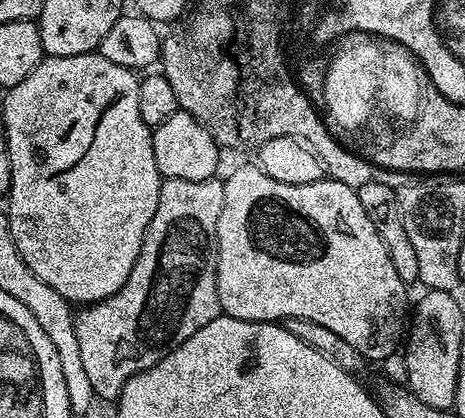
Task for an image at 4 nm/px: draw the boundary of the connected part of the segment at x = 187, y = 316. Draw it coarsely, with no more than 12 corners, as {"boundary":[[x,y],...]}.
{"boundary":[[222,178],[163,179],[125,285],[75,315],[100,400],[221,314]]}

